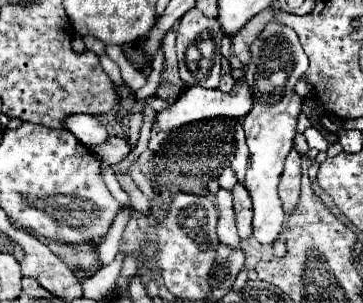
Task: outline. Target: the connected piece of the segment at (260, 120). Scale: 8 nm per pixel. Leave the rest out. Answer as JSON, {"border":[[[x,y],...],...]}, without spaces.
{"border":[[[271,21],[263,27],[263,31],[251,43],[249,51],[251,61],[245,69],[245,79],[253,91],[255,105],[243,119],[243,129],[249,145],[245,187],[249,189],[253,199],[253,237],[261,245],[271,245],[279,239],[285,223],[285,213],[281,209],[277,185],[283,173],[285,157],[293,147],[293,137],[297,133],[297,117],[303,107],[303,99],[295,93],[295,85],[303,77],[303,71],[307,71],[309,59],[299,43],[297,33],[291,27],[281,25],[277,21]]]}

